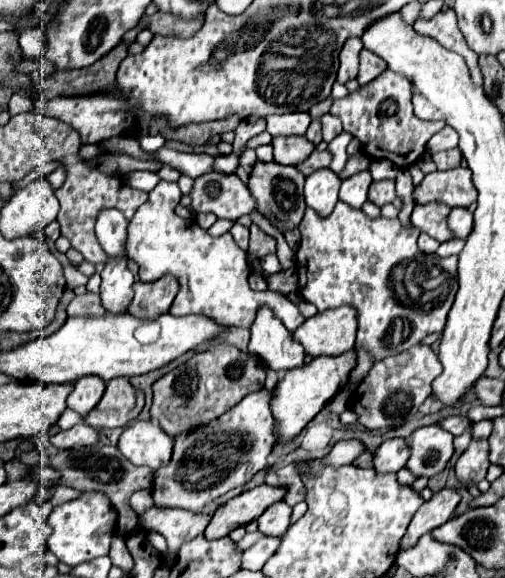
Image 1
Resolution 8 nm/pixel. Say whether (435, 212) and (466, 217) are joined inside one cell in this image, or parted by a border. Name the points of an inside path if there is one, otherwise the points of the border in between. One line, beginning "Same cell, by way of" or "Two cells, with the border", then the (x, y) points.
Two cells, with the border (452, 208), (451, 214), (448, 218), (448, 226), (451, 228), (451, 231), (455, 234), (456, 238)

